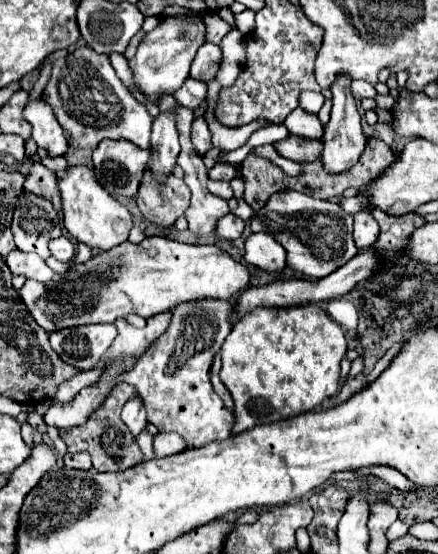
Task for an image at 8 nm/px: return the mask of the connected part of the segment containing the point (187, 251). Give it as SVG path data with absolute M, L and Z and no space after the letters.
M144 238L140 244L124 242L108 252L100 252L86 264L72 266L70 272L48 282L26 280L20 298L28 312L48 334L82 324L112 324L128 314L150 318L182 302L200 298L232 300L250 286L250 272L232 260L218 246L194 246L168 238Z

